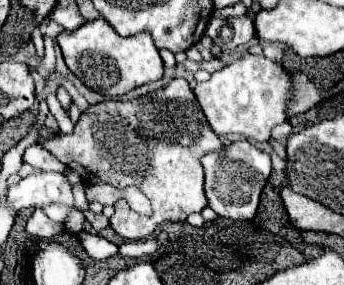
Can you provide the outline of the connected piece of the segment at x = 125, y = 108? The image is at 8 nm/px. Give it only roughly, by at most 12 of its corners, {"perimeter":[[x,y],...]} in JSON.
{"perimeter":[[187,80],[89,106],[43,146],[85,184],[137,186],[111,228],[143,240],[207,208],[223,148]]}

